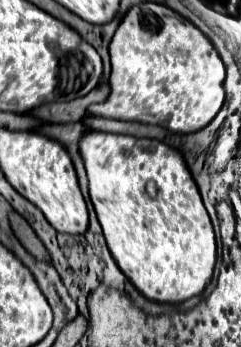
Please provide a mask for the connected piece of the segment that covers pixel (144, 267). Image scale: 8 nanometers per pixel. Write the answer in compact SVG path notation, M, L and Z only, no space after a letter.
M87 130L79 150L107 246L121 272L149 300L179 304L205 290L215 266L215 234L183 156L151 138Z

